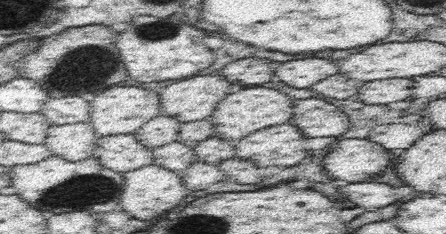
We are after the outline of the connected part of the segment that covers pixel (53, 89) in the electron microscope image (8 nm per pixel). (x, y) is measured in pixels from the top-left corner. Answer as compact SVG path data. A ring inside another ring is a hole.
M90 24L65 29L43 38L41 46L16 62L19 77L38 82L53 98L81 96L85 92L101 92L127 78L115 42L118 34L103 24Z

